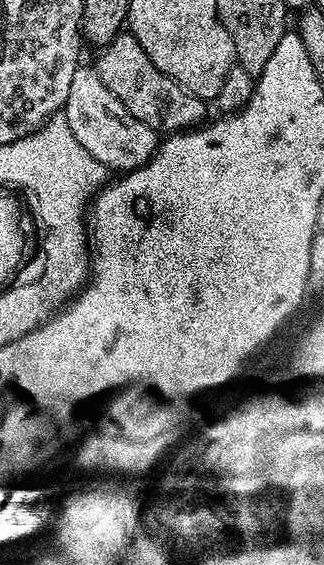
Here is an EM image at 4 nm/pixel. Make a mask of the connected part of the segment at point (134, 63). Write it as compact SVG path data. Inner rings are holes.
M118 34L108 45L101 47L99 54L102 55L96 61L96 69L100 80L119 98L132 116L157 132L189 130L197 127L207 117L207 103L164 76L164 72L160 72L160 68L156 68L152 60L148 60L148 52L140 48L133 34Z

